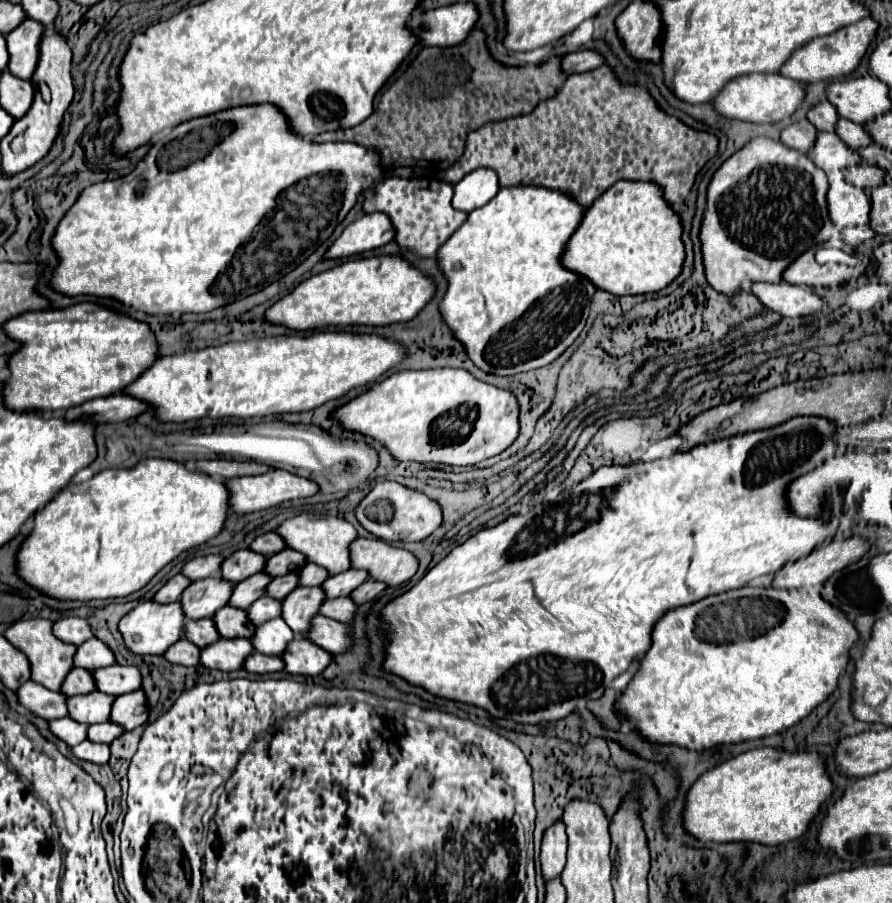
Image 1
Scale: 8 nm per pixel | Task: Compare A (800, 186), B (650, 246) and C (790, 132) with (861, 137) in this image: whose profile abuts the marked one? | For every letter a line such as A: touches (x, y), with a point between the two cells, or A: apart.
A: apart
B: apart
C: apart

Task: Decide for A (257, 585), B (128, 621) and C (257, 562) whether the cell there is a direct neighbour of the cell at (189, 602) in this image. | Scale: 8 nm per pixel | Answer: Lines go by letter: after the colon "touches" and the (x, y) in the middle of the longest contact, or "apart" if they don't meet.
A: touches (231, 594)
B: touches (183, 609)
C: touches (227, 579)

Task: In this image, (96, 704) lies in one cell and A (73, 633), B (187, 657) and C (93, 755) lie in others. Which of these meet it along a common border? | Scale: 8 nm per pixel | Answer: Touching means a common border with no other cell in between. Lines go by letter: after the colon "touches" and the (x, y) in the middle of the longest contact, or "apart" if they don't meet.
A: apart
B: apart
C: apart

